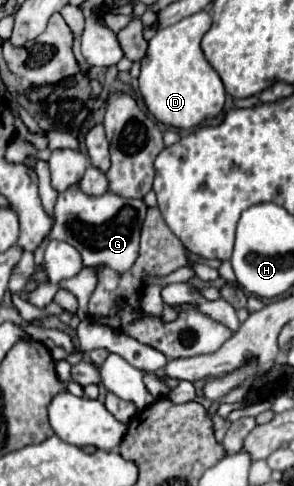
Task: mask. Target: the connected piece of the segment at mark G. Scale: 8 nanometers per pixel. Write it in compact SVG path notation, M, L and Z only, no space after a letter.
M72 185L58 195L54 205L54 227L50 239L60 239L70 243L82 257L82 263L106 263L118 273L128 271L138 257L140 229L146 217L146 205L140 199L124 199L114 193L104 193L100 197L88 197Z

